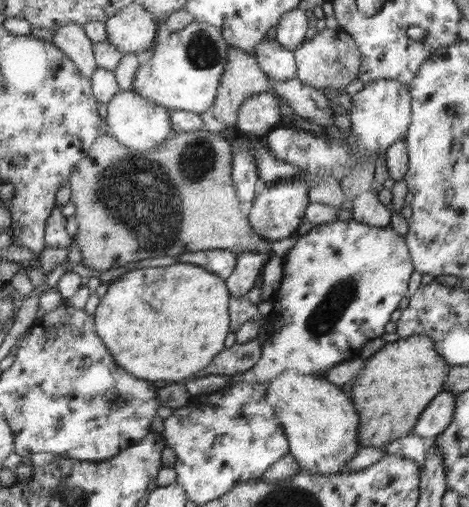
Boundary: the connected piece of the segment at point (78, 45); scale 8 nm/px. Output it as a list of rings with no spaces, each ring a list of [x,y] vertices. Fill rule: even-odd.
[[[75,23],[59,27],[53,36],[56,44],[81,69],[89,79],[93,77],[98,67],[94,53],[94,43],[86,34],[85,27]]]

